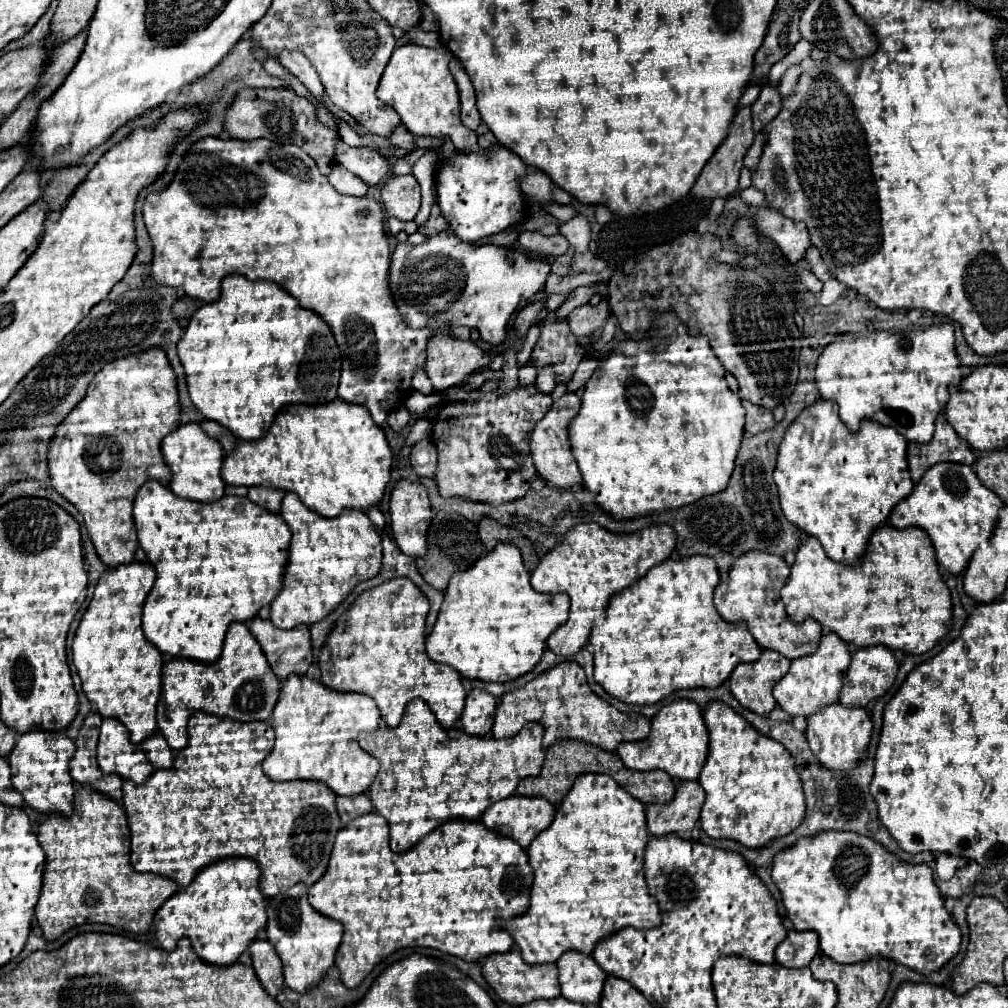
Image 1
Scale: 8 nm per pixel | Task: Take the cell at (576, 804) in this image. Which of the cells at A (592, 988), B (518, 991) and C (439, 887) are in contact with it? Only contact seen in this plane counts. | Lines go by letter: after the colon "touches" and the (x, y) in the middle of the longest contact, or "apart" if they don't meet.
A: touches (573, 949)
B: touches (529, 963)
C: touches (527, 900)

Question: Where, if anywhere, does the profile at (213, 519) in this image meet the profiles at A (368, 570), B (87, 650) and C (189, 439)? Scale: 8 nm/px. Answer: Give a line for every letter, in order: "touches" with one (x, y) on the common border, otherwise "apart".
A: touches (286, 555)
B: touches (142, 610)
C: touches (191, 499)

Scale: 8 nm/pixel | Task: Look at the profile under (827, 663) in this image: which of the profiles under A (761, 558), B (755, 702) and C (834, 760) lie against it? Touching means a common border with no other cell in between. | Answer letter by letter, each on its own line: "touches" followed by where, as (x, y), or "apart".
A: touches (810, 652)
B: touches (776, 681)
C: touches (822, 706)

